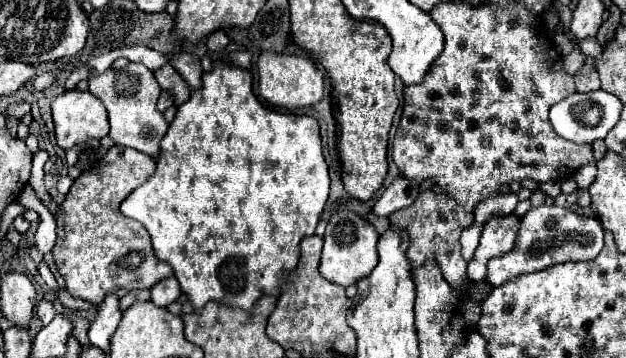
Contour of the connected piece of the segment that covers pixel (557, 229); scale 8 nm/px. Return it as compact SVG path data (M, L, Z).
M540 205L522 217L514 251L488 261L486 279L498 287L502 281L510 281L510 277L520 277L520 273L536 273L538 269L548 269L566 261L590 261L602 251L602 235L604 229L598 219L582 217L556 205Z

